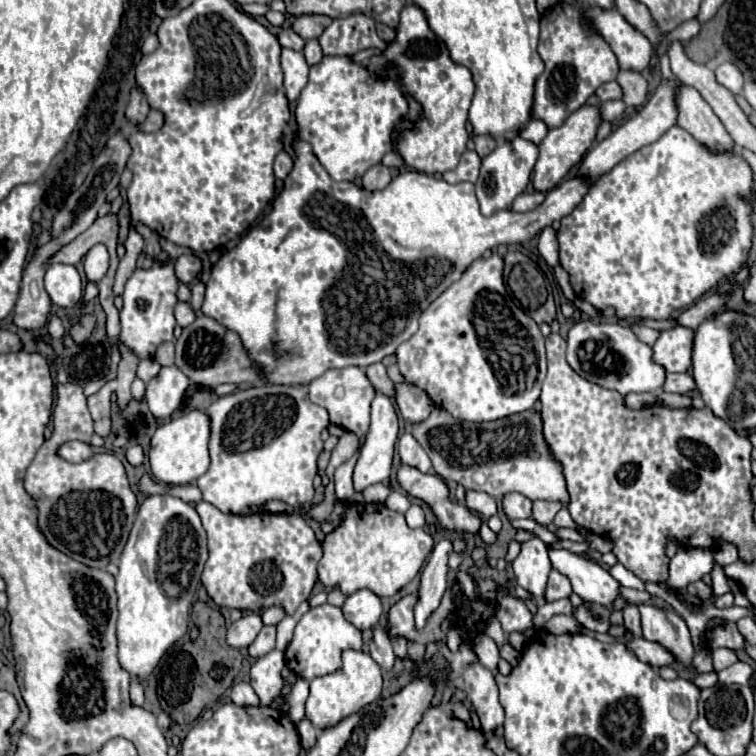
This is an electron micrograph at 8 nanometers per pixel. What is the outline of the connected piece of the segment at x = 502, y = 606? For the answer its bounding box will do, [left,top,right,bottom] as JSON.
[495,595,535,633]

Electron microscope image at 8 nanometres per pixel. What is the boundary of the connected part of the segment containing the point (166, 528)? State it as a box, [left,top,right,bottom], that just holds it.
[117,495,207,679]

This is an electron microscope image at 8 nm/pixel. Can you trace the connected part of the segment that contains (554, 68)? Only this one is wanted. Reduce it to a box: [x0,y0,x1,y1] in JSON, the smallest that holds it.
[531,1,621,129]

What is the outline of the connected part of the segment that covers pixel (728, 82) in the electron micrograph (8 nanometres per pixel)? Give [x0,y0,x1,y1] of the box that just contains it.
[715,61,743,93]

